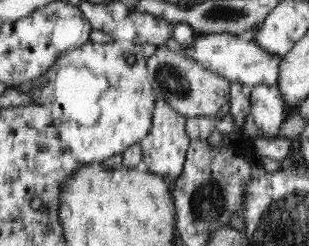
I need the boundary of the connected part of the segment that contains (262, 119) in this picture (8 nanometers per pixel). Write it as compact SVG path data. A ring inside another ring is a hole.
M253 86L250 94L250 114L253 115L255 124L258 126L261 132L264 132L262 137L269 140L277 138L277 132L281 130L283 122L285 122L287 117L287 108L285 106L285 101L283 100L283 95L278 86Z

